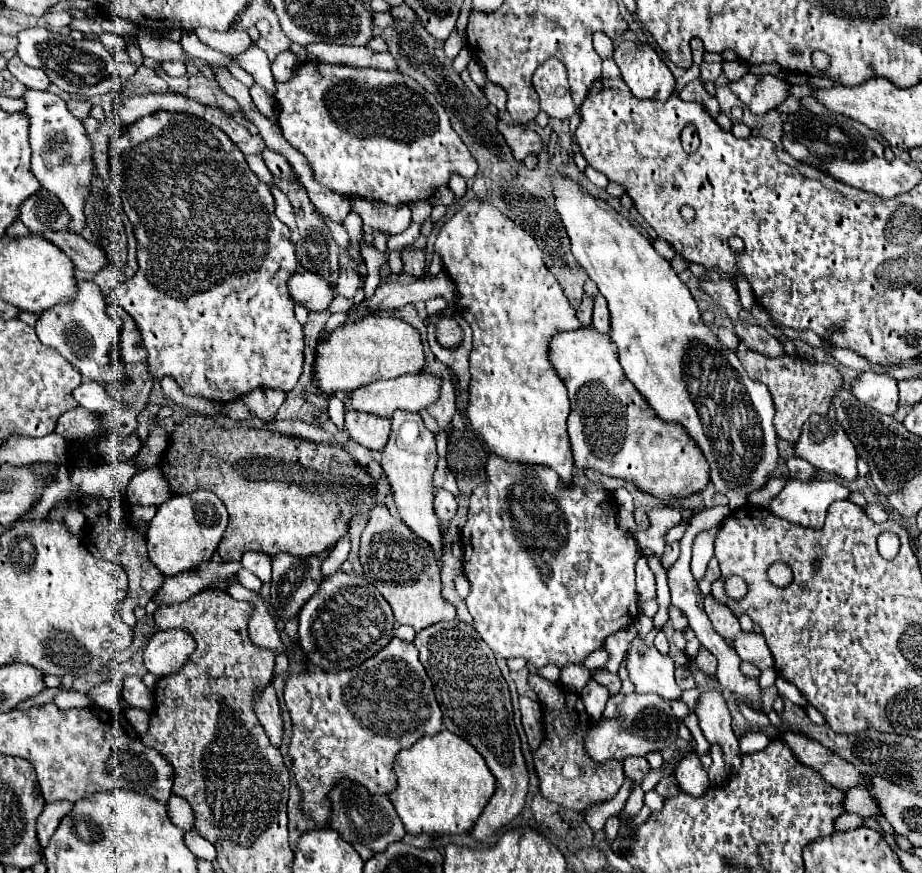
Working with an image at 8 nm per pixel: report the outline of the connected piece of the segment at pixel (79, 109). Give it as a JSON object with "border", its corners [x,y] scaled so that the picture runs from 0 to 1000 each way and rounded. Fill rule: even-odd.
{"border":[[[78,113],[74,116],[74,125],[78,127],[80,134],[85,134],[87,139],[98,134],[98,127],[100,127],[100,120],[95,116],[89,116],[89,113]]]}

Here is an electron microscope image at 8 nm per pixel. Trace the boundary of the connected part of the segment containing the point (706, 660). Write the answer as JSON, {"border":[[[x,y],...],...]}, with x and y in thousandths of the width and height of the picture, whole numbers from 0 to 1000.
{"border":[[[759,741],[757,750],[755,750],[755,764],[761,766],[764,771],[768,773],[774,773],[777,771],[777,755],[772,748],[768,748],[764,741]]]}

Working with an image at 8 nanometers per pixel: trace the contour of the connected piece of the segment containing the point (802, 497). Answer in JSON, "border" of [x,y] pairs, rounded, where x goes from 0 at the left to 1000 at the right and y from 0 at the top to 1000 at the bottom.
{"border":[[[857,549],[852,553],[852,558],[846,562],[846,567],[842,567],[835,574],[833,583],[839,590],[844,590],[846,595],[852,595],[857,599],[889,606],[896,595],[896,583],[900,581],[900,576],[905,576],[909,572],[920,572],[920,567],[922,567],[922,560],[907,551],[861,551],[861,549]]]}

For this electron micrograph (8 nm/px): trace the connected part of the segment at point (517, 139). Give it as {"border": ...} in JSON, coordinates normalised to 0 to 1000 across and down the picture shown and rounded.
{"border":[[[544,136],[540,139],[538,148],[540,148],[540,155],[544,155],[549,166],[555,171],[555,178],[560,184],[566,184],[575,175],[584,178],[588,171],[588,159],[577,148],[570,150],[566,143],[551,143]]]}

